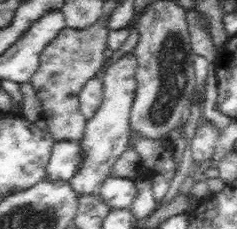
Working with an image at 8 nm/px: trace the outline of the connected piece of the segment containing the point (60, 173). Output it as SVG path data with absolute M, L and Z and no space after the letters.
M80 141L55 142L50 160L46 164L44 180L53 183L56 179L71 180L80 166Z

